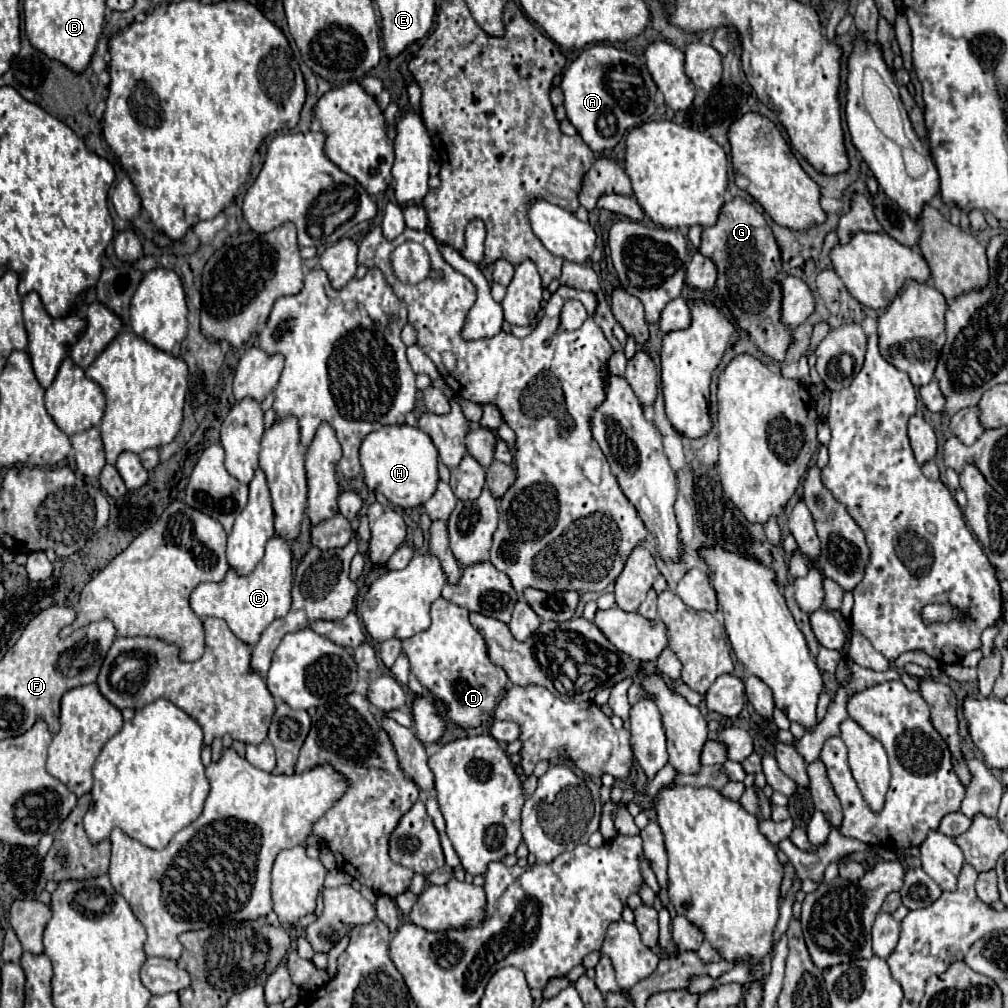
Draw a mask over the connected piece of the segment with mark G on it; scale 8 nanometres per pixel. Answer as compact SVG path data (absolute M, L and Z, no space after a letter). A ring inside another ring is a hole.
M732 198L722 206L718 222L702 230L700 252L712 258L718 268L714 294L730 308L752 342L770 358L782 362L790 332L780 322L780 284L774 282L780 272L780 250L764 216L744 198Z

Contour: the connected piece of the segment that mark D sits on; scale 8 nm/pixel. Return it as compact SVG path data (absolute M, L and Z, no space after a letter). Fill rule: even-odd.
M438 598L430 608L430 628L402 642L414 676L438 700L448 704L450 722L462 728L472 728L486 722L508 682L506 672L488 660L484 638L474 630L468 614L470 612L466 608Z

